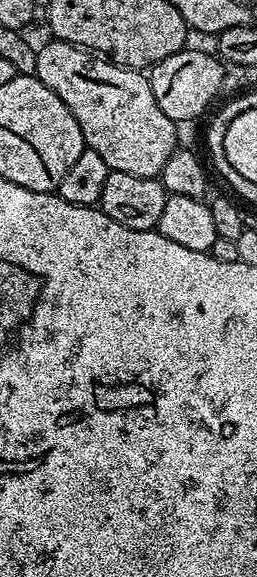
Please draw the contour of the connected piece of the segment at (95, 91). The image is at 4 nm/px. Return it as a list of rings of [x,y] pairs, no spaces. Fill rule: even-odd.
[[[48,40],[48,43],[46,43],[44,47],[41,45],[36,51],[36,73],[34,76],[39,82],[46,84],[46,88],[50,88],[50,92],[54,92],[58,95],[62,100],[62,104],[66,104],[70,108],[74,120],[78,120],[78,128],[82,128],[85,147],[94,152],[98,152],[98,156],[102,156],[102,160],[106,160],[109,170],[130,172],[130,176],[155,178],[159,175],[160,169],[170,160],[170,156],[178,149],[178,142],[176,142],[177,123],[172,122],[170,116],[166,116],[166,112],[162,112],[162,108],[158,108],[158,100],[154,100],[151,81],[149,81],[141,71],[130,70],[127,66],[117,66],[115,62],[103,56],[97,56],[95,53],[89,52],[81,47],[71,46],[69,42]]]

